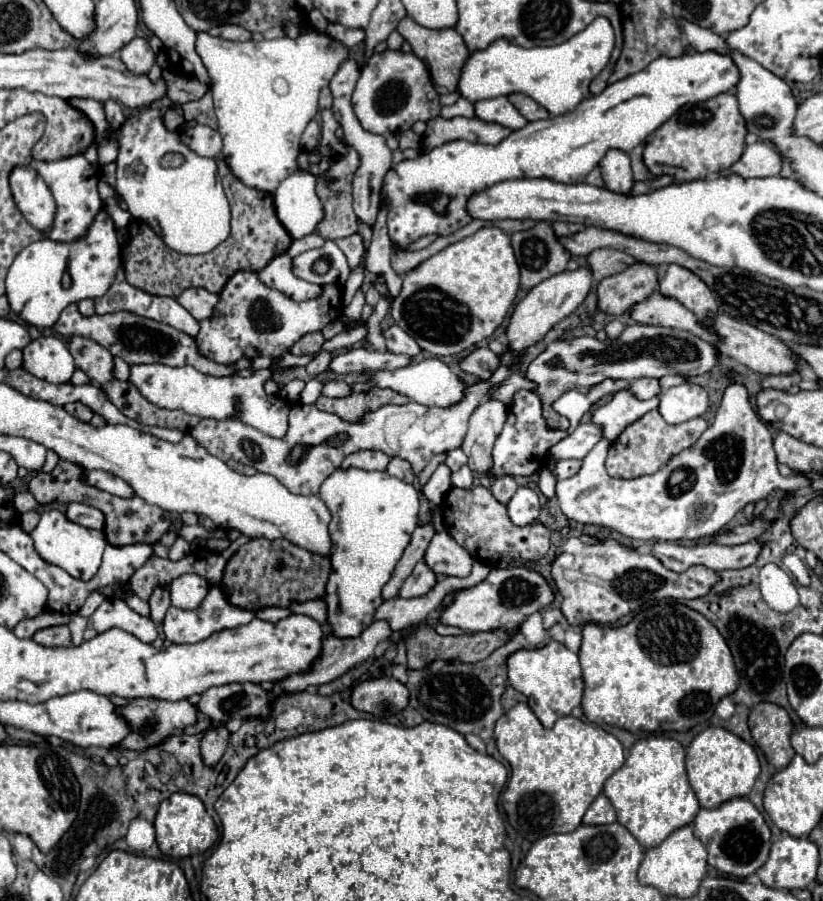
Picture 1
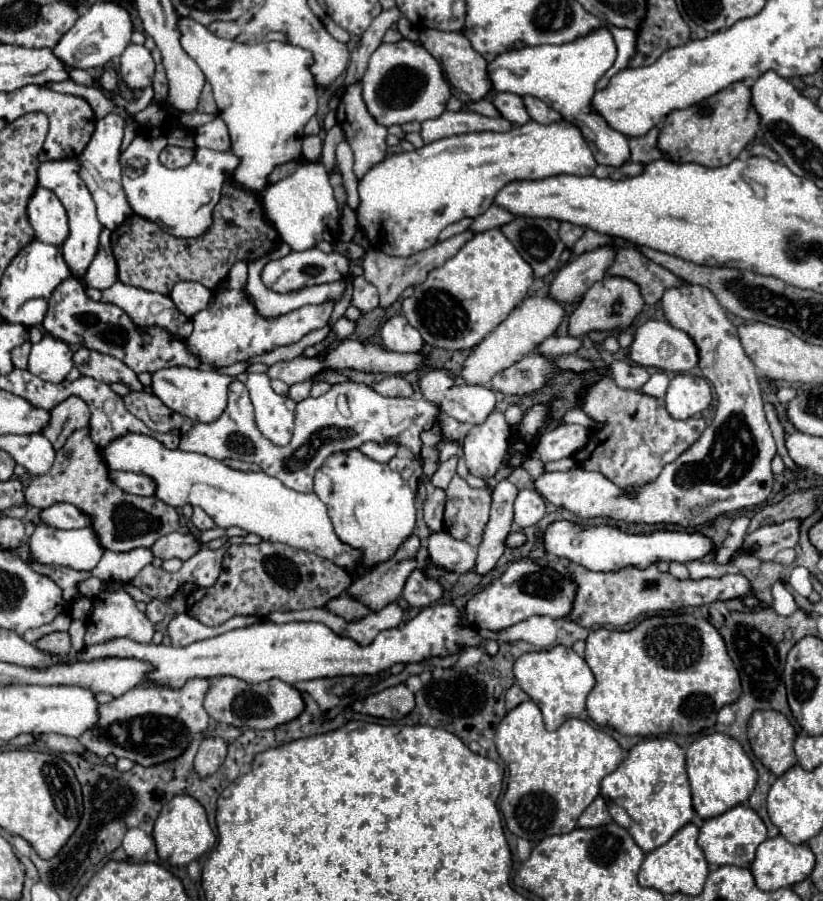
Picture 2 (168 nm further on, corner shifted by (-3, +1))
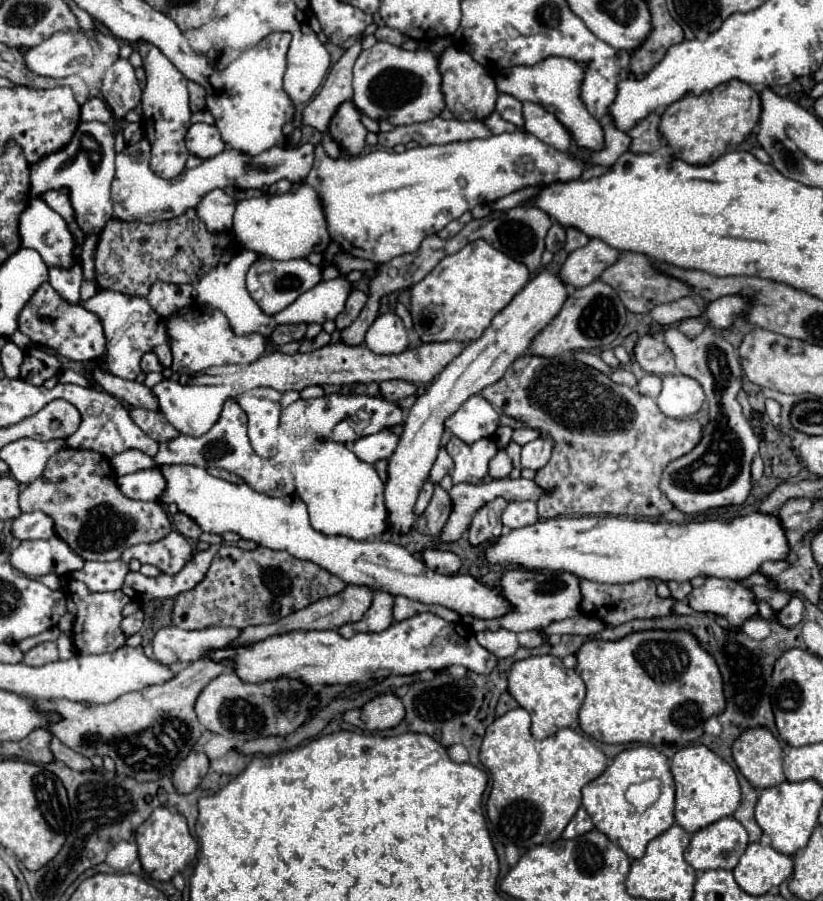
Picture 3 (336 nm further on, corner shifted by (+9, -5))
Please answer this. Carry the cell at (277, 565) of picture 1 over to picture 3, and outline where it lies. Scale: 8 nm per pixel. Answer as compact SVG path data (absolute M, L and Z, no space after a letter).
M220 547L214 555L214 561L206 573L206 577L190 591L178 595L174 603L172 623L180 629L206 629L206 627L236 627L246 629L250 625L268 625L276 623L278 619L316 603L318 599L338 595L346 583L336 575L328 573L320 565L312 561L302 561L292 557L288 551L274 551L266 547L256 547L254 551L242 551L238 547Z

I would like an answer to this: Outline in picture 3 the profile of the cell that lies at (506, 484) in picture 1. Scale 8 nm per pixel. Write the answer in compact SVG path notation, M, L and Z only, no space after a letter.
M494 499L486 503L472 519L472 525L468 529L468 541L472 545L486 543L492 539L498 539L502 533L502 511L506 509L506 499Z

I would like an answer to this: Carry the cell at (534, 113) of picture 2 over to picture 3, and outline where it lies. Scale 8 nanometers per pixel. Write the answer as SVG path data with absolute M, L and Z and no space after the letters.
M524 103L524 129L538 137L542 143L558 149L558 151L568 151L572 145L572 135L570 131L542 105L538 103Z

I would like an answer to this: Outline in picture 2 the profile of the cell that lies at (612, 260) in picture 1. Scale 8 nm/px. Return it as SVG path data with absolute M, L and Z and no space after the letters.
M624 247L616 251L614 263L608 267L606 275L626 277L638 283L642 297L648 305L654 305L656 301L660 301L666 289L680 285L680 279L674 277L668 269L652 263L632 247Z

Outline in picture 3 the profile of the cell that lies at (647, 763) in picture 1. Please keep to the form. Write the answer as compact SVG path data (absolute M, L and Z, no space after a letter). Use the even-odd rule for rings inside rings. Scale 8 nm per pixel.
M638 745L622 751L598 779L590 781L582 789L582 805L592 817L594 827L602 831L614 845L618 845L630 859L642 857L648 841L652 841L654 837L658 837L660 833L664 833L674 825L674 779L668 767L668 759L658 748L651 745ZM652 777L658 777L662 781L662 793L660 793L660 781ZM640 779L648 781L638 783ZM626 799L636 809L630 803L626 803Z

